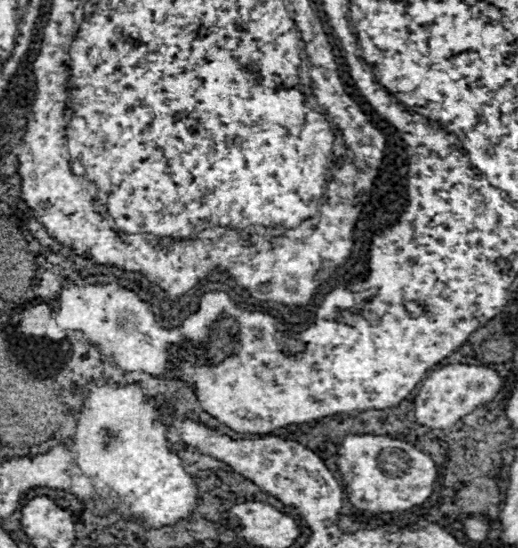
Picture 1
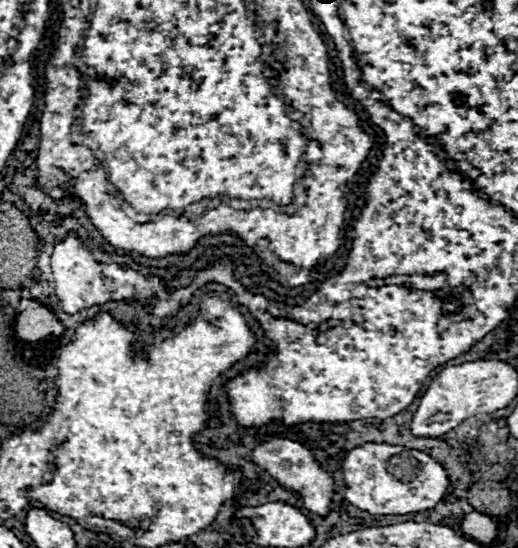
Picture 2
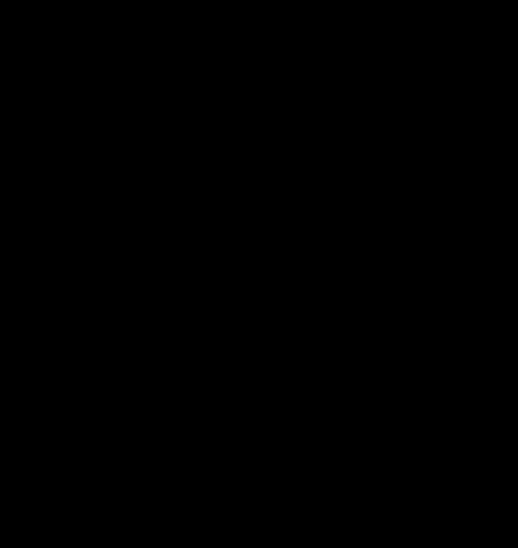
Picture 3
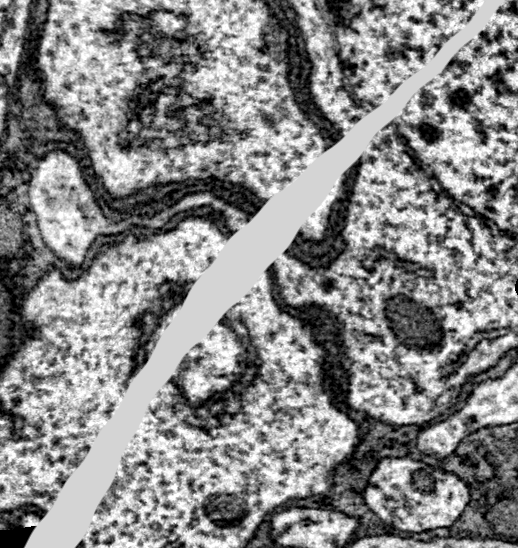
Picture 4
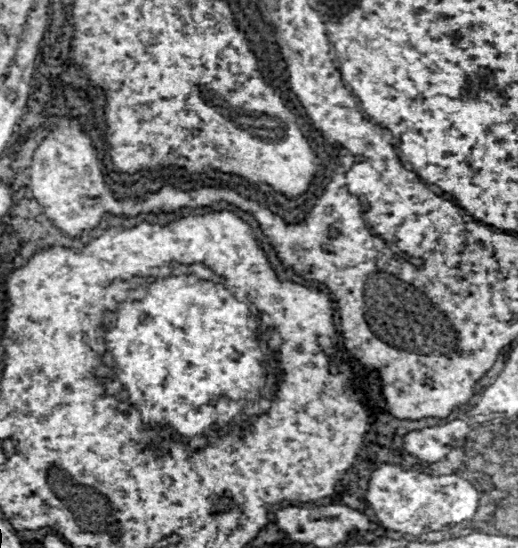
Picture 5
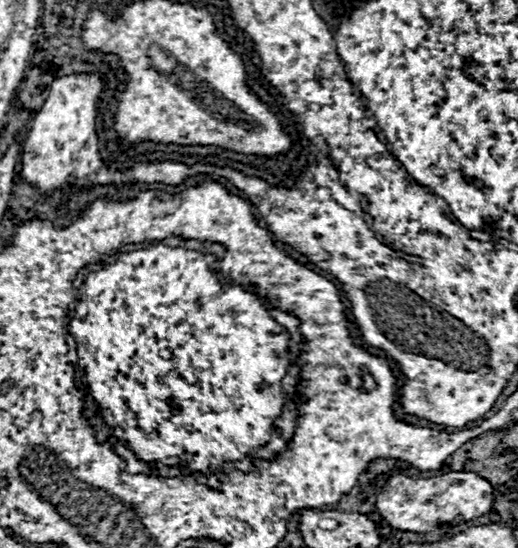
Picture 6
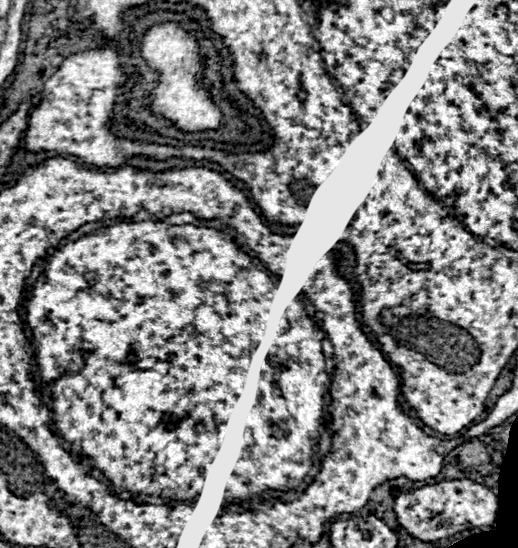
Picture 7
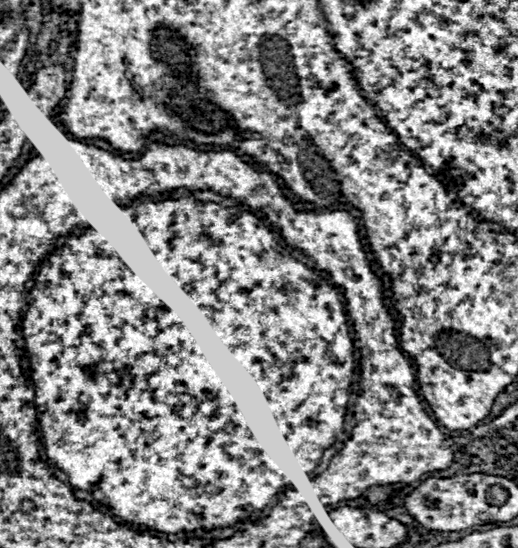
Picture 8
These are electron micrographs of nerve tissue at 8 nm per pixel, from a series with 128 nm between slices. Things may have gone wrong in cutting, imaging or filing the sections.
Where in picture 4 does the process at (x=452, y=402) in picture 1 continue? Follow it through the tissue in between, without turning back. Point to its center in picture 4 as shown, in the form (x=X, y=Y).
(x=499, y=401)

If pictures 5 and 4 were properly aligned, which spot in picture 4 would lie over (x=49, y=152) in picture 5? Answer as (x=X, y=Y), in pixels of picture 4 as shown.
(x=38, y=143)

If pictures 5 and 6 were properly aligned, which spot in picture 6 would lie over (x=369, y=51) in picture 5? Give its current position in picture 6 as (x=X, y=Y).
(x=377, y=47)

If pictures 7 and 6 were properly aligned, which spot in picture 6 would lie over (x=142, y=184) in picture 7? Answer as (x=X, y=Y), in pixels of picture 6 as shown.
(x=148, y=187)

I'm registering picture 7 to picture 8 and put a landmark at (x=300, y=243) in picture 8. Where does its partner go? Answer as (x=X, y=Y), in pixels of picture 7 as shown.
(x=276, y=246)

